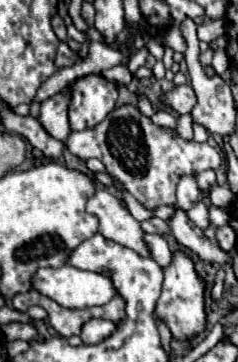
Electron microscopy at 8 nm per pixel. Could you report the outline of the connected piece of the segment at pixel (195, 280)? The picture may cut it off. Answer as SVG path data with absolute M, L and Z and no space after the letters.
M182 251L174 253L170 267L164 269L164 285L162 285L162 295L156 307L156 317L168 323L174 339L190 339L204 331L204 325L206 325L204 281L196 275L192 259Z

